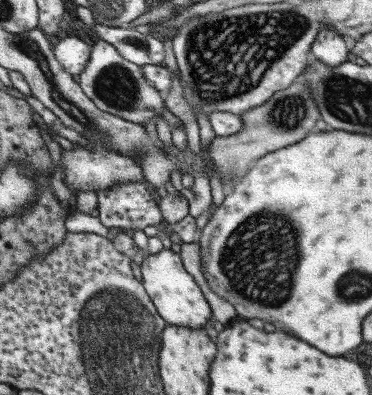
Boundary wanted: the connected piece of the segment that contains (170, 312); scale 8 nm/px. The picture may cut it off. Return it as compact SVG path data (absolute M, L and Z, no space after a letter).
M163 249L155 254L147 255L142 268L142 284L156 305L157 311L170 325L189 327L189 329L205 329L213 319L211 303L205 299L201 287L187 273L181 254Z

